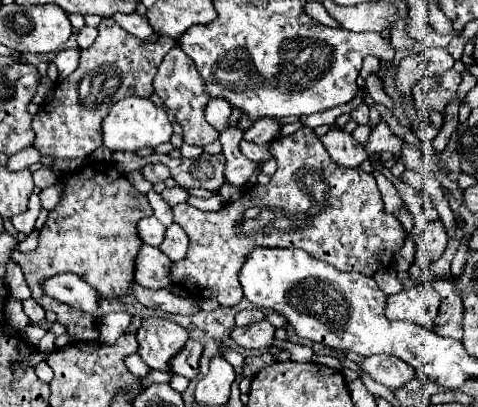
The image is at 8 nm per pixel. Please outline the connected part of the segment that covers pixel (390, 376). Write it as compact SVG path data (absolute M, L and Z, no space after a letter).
M370 355L362 359L360 369L366 371L376 383L382 383L390 389L398 389L414 379L414 369L390 355Z

